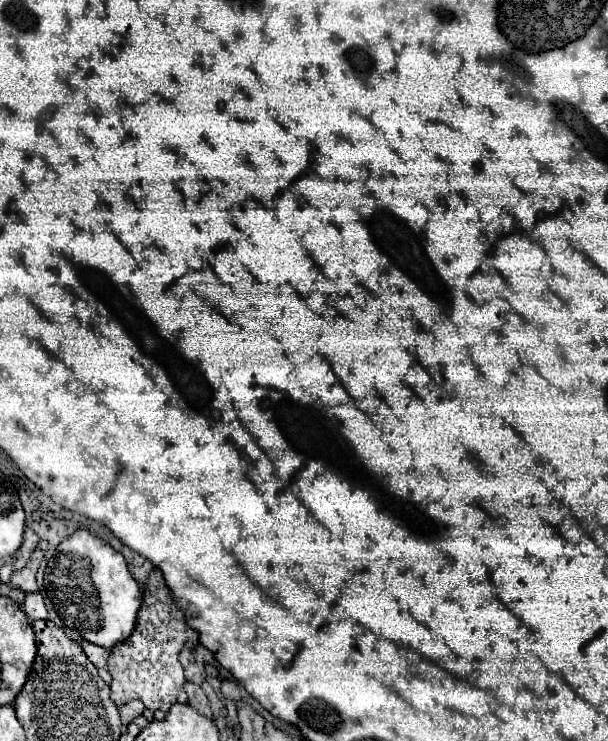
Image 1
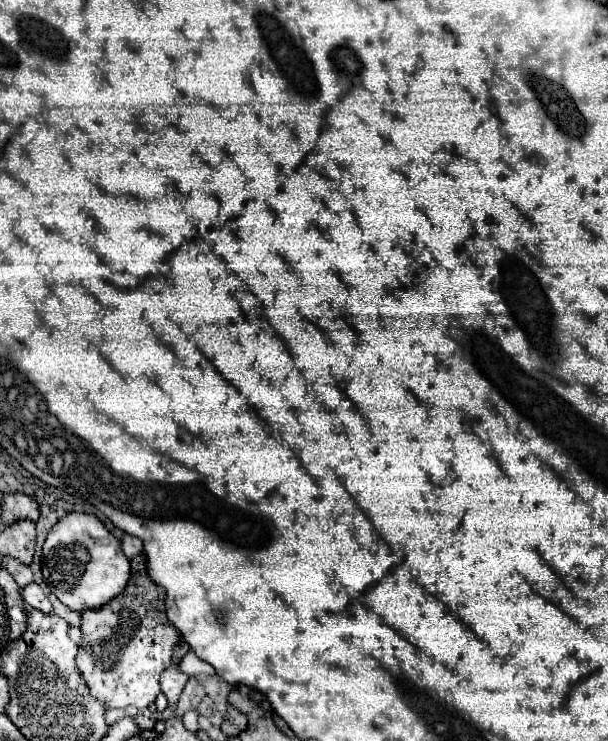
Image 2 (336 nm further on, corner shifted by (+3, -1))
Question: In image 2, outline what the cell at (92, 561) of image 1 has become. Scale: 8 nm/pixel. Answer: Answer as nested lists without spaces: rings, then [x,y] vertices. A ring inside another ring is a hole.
[[[67,513],[47,535],[45,545],[43,545],[43,555],[41,555],[41,569],[43,569],[43,579],[51,593],[67,605],[75,613],[85,613],[85,609],[101,609],[101,605],[107,605],[113,597],[121,595],[129,577],[131,577],[131,565],[129,559],[121,551],[121,543],[103,527],[101,521],[95,521],[91,517],[89,523],[89,513]]]

